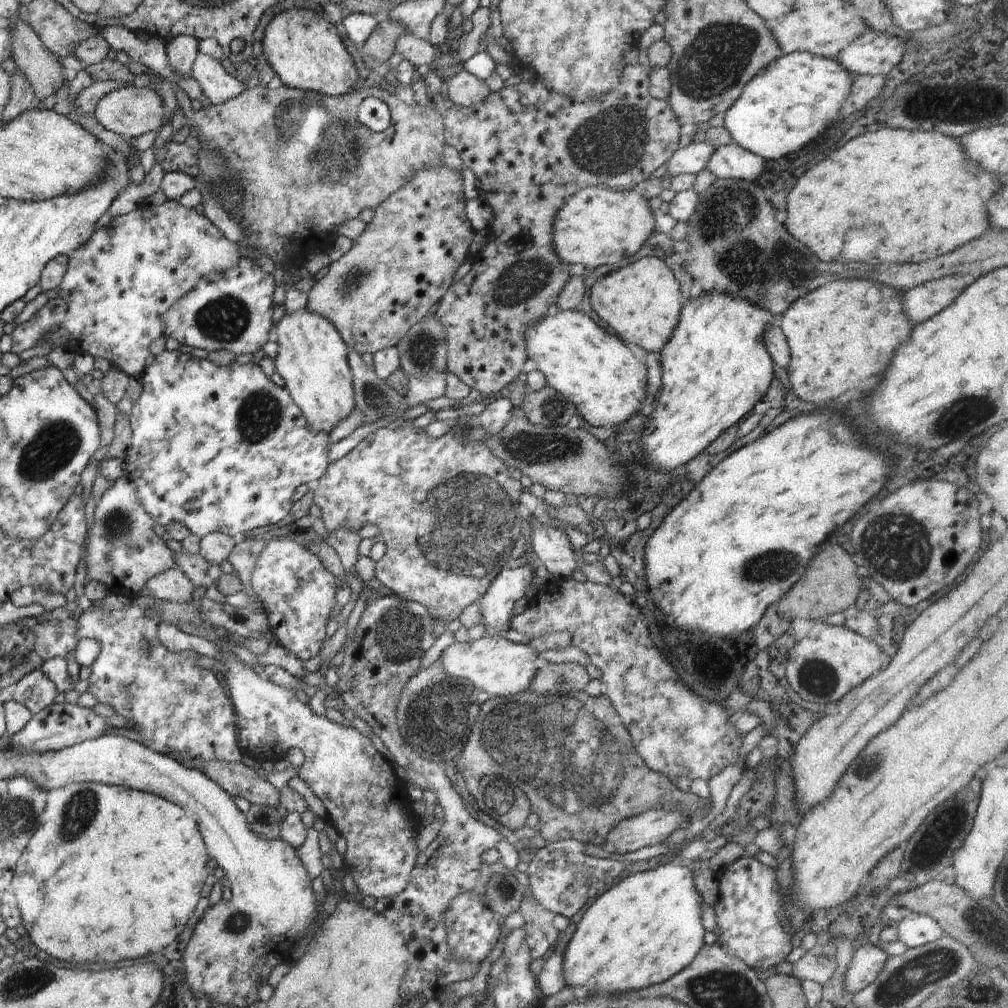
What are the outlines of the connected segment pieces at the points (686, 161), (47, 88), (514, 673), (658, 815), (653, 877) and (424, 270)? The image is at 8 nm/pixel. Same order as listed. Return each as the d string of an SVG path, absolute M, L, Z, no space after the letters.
M706 142L692 143L684 148L678 149L668 159L667 172L670 176L682 173L692 173L697 175L706 168L707 162L716 150L711 144Z
M20 18L11 33L11 58L31 83L35 97L41 101L52 96L66 79L59 58L42 44L34 29Z
M486 636L467 643L453 643L441 654L441 667L456 678L469 680L490 697L514 696L531 688L540 666L538 653L530 646L500 636Z
M652 809L648 812L637 813L636 816L621 820L612 827L605 836L603 848L612 854L628 854L634 852L644 846L654 846L664 842L670 836L676 836L678 828L682 820L685 820L687 815L684 815L680 810L662 810Z
M668 863L655 870L649 869L643 873L633 873L622 882L618 882L616 886L611 887L607 892L604 892L602 896L598 896L578 922L574 934L570 936L566 950L562 954L564 959L562 974L565 984L570 986L570 988L574 988L576 994L588 994L590 997L596 997L597 995L619 995L620 993L632 992L632 990L634 990L634 994L641 994L641 991L646 986L651 987L652 984L656 986L658 983L663 983L672 978L676 973L684 970L694 960L696 953L702 948L702 945L705 944L702 941L705 929L700 918L702 899L700 899L700 892L694 886L693 875L693 872L690 872L690 870L680 864Z
M444 160L440 165L421 169L411 181L375 208L373 221L353 241L349 252L330 263L326 274L317 279L307 293L305 308L329 320L348 349L374 354L383 348L394 347L450 288L455 272L470 256L470 244L476 231L465 213L467 199L462 180L462 175L448 167Z

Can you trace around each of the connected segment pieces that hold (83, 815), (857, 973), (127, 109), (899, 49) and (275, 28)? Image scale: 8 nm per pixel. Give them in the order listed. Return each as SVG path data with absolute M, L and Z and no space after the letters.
M90 782L72 783L47 792L47 801L38 821L36 832L28 840L28 844L26 844L26 848L17 862L14 883L18 884L16 898L20 900L22 922L24 922L31 941L42 952L46 952L54 958L60 958L64 962L72 962L72 964L82 964L82 962L116 964L116 962L126 960L126 958L140 958L140 956L146 956L150 952L160 952L180 936L180 932L188 924L188 920L190 920L190 916L200 900L201 888L204 886L207 874L210 873L206 872L206 864L211 859L197 822L192 820L192 817L188 816L187 812L180 808L180 805L161 796L126 788L123 785Z
M871 939L866 944L855 949L855 953L848 970L844 975L846 990L852 995L872 984L882 970L886 953Z
M123 87L108 93L96 105L95 117L104 128L122 136L125 140L142 136L146 132L156 132L168 120L164 115L168 113L163 105L161 96L152 87Z
M866 31L834 56L855 76L884 75L898 66L908 50L908 44L886 34L886 31Z
M292 6L290 10L275 16L265 28L263 55L281 84L288 88L339 97L366 85L357 73L353 56L346 50L336 27L313 10Z

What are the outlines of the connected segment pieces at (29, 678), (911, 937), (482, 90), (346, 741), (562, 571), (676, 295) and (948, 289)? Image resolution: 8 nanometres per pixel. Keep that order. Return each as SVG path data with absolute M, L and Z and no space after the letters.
M40 669L29 672L16 683L14 688L16 689L12 694L12 701L22 704L32 714L54 703L54 698L59 693L54 683L46 678Z
M905 912L904 918L892 926L898 930L898 936L904 944L910 947L921 947L942 938L941 926L928 915Z
M462 70L446 80L444 92L448 103L469 107L486 100L491 90L484 81Z
M222 646L216 647L222 651L224 654L224 660L222 661L228 667L228 673L226 678L222 678L224 685L226 686L228 695L230 699L233 701L233 707L235 710L235 723L238 728L237 730L237 743L241 748L243 754L248 754L250 757L257 759L258 761L265 761L265 760L275 760L277 759L281 753L285 753L288 749L292 747L299 748L303 755L305 756L303 766L302 766L302 774L300 777L306 783L306 786L312 790L318 798L320 798L320 802L324 804L324 808L326 808L326 820L335 828L337 834L339 836L344 836L347 842L347 850L346 854L343 855L343 864L344 870L349 876L353 878L355 882L355 886L361 896L368 895L374 896L376 899L383 899L386 897L393 897L398 896L410 882L410 873L414 868L415 862L417 861L417 856L419 855L418 844L416 843L416 835L418 834L417 830L419 829L420 823L420 816L417 812L417 809L412 810L412 804L414 801L409 798L407 793L407 782L403 782L399 779L399 777L395 773L394 764L388 761L376 748L372 745L372 741L365 735L361 734L355 728L347 728L344 727L342 724L337 724L335 722L331 722L326 718L324 715L318 715L312 712L311 707L309 707L306 703L301 703L297 696L299 692L296 692L288 687L275 685L273 682L269 682L266 678L262 675L261 670L255 670L254 667L249 667L245 665L243 662L240 662L238 658L235 657L231 653L231 650Z
M542 525L532 534L532 546L540 564L546 566L553 578L571 578L577 562L572 543L564 531Z
M645 257L609 272L590 289L591 306L604 322L616 330L625 343L658 353L669 341L687 301L682 296L679 280L658 257Z
M945 276L908 289L903 294L903 307L915 326L936 316L955 301L967 286L961 277Z

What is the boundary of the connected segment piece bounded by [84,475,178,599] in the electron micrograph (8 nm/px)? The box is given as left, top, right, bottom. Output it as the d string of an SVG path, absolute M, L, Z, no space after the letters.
M126 475L115 480L112 486L103 492L98 498L94 512L93 522L89 526L85 538L84 560L87 572L85 583L98 579L98 582L108 585L113 591L134 599L140 595L146 581L155 574L178 568L175 553L154 532L154 526L157 522L140 502L136 485Z

